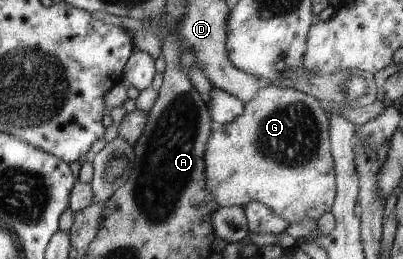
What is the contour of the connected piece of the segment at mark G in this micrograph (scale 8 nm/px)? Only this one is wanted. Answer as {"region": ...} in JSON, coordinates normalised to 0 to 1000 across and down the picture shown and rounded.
{"region":[[[670,324],[605,409],[605,432],[586,463],[551,483],[541,510],[524,510],[514,548],[514,718],[546,795],[608,799],[625,776],[640,776],[725,869],[754,846],[787,857],[799,826],[821,819],[839,757],[839,707],[831,699],[829,598],[821,591],[819,456],[799,394],[730,336]]]}

